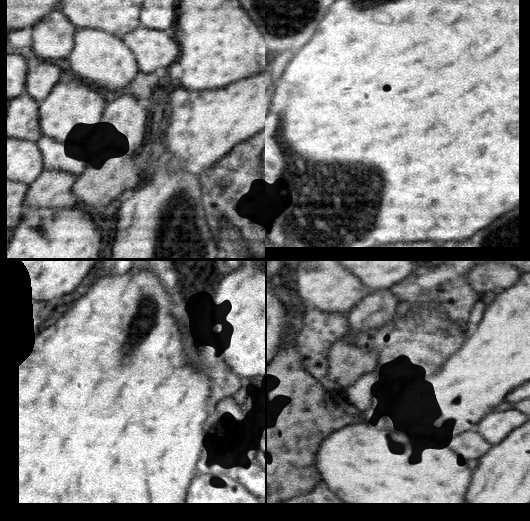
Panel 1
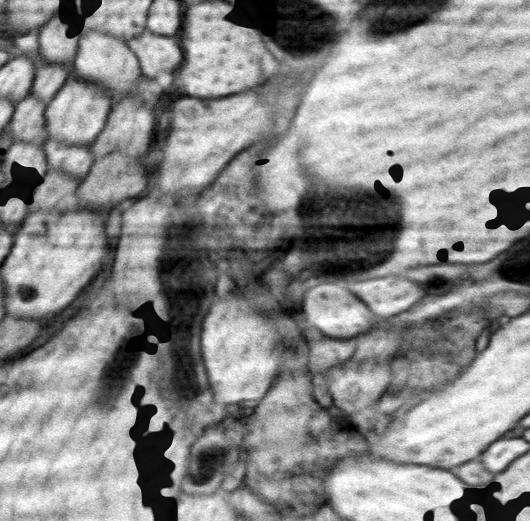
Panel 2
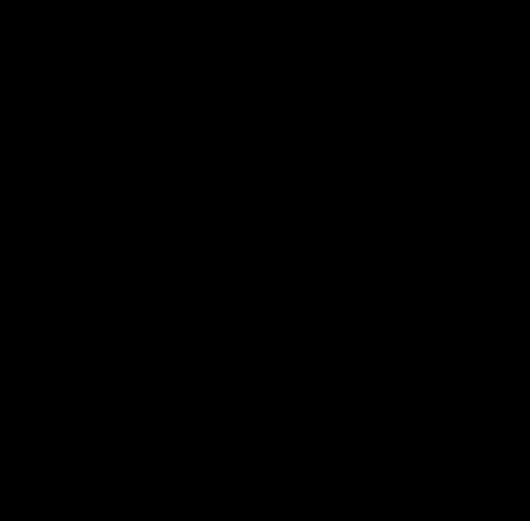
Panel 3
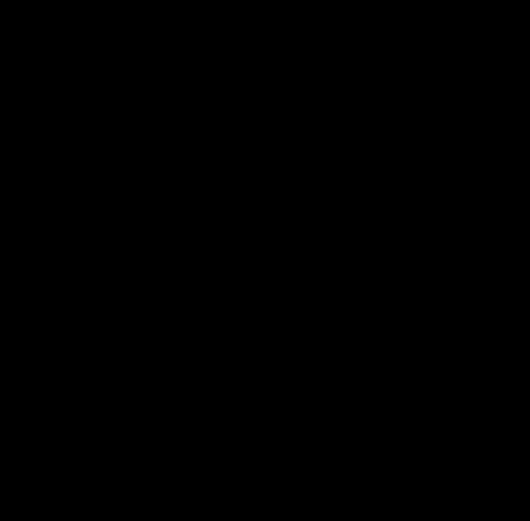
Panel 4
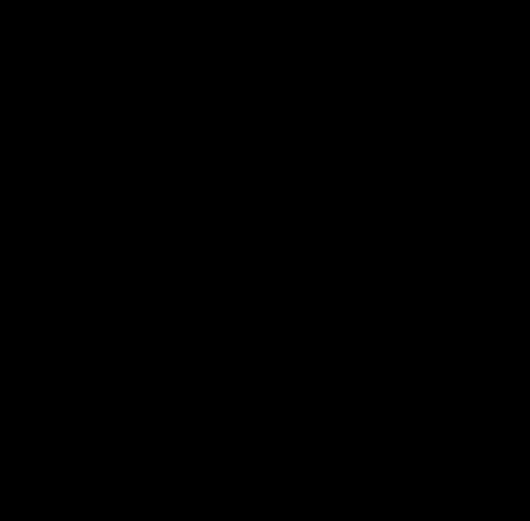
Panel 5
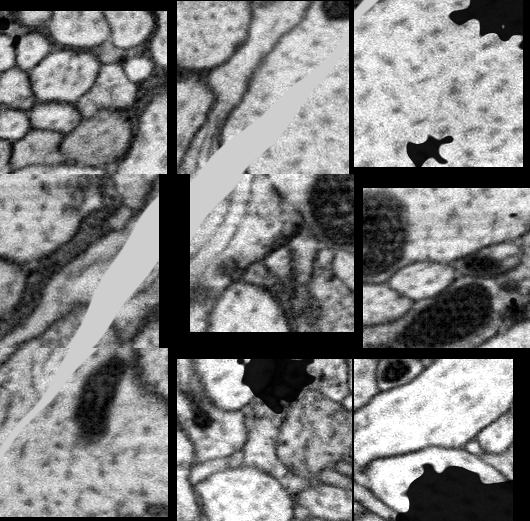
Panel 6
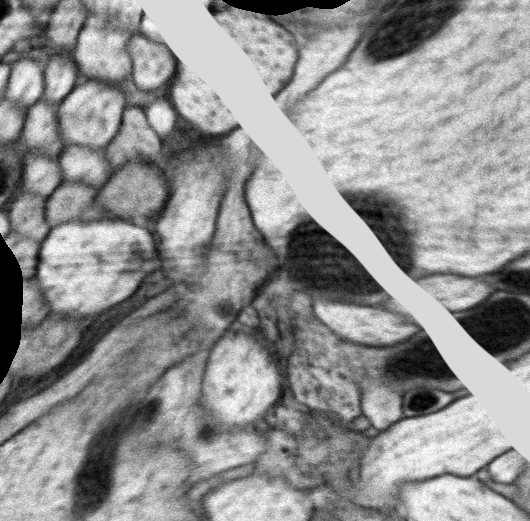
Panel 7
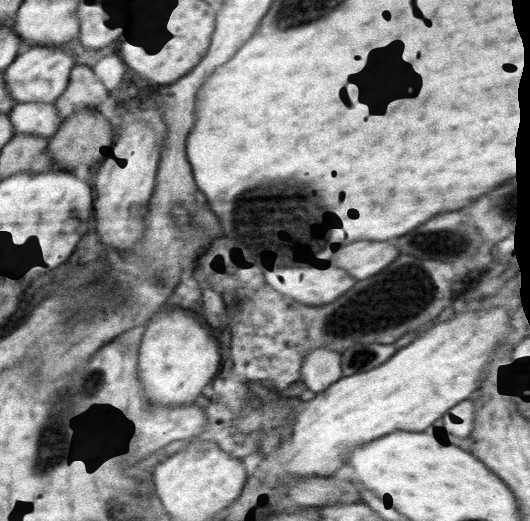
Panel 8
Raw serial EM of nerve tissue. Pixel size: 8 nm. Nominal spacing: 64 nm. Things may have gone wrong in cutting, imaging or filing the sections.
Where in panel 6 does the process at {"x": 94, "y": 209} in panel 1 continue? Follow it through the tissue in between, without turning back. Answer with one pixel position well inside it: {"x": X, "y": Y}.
{"x": 103, "y": 139}

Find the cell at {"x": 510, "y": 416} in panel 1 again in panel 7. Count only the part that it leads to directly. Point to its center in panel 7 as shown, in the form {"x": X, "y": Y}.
{"x": 506, "y": 468}

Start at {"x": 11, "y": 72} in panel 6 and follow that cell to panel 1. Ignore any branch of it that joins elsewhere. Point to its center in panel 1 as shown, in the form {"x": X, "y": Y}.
{"x": 23, "y": 119}

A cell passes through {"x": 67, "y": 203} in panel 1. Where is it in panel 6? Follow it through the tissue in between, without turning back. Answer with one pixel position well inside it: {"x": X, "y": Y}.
{"x": 29, "y": 150}

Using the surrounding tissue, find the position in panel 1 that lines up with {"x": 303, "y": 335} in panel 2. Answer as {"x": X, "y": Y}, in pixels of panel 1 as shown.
{"x": 297, "y": 309}

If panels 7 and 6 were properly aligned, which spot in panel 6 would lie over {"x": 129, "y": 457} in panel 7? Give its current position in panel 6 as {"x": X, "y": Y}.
{"x": 123, "y": 410}

